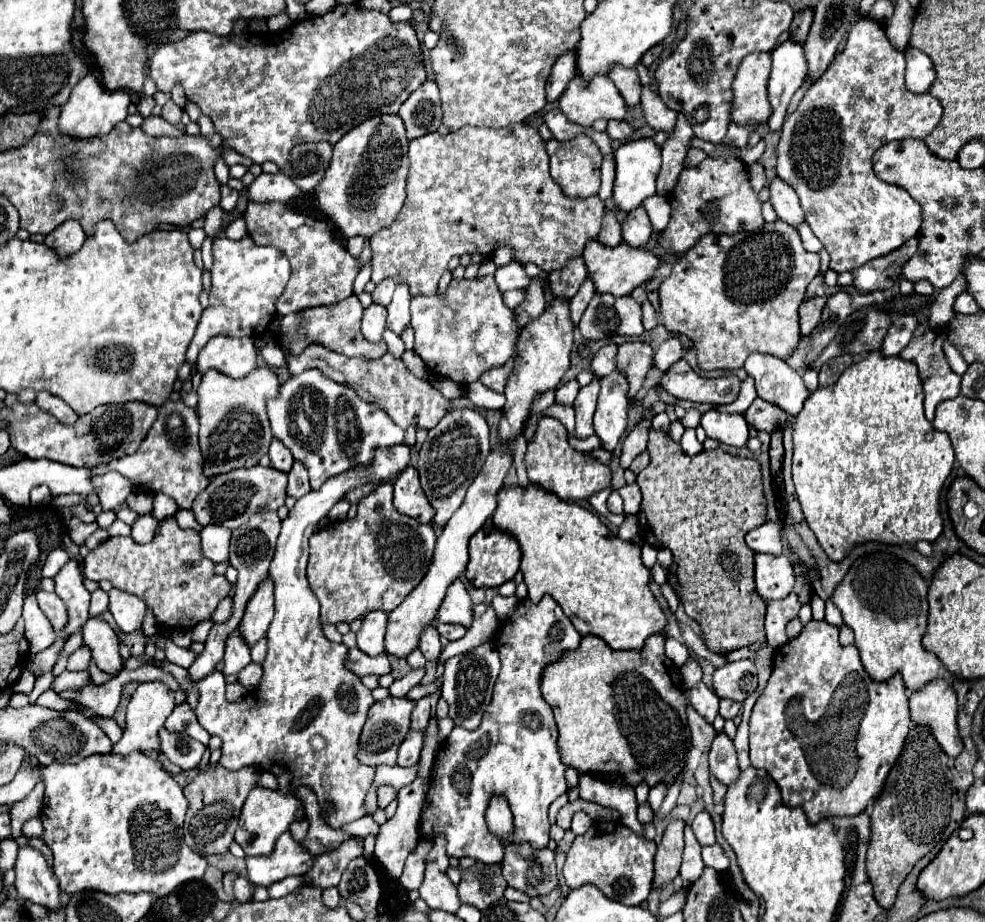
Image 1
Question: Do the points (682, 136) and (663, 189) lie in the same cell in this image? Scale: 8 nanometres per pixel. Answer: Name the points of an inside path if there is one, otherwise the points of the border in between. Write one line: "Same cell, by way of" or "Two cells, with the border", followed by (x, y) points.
Same cell, by way of (668, 153)

